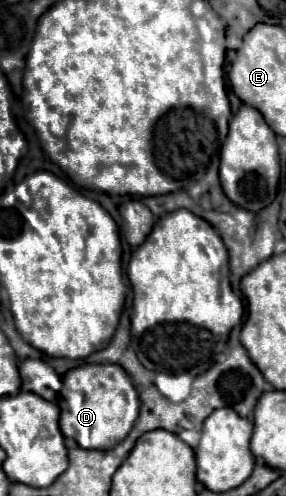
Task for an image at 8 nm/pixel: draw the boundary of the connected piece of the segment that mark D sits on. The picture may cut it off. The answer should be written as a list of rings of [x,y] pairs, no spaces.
[[[83,365],[71,369],[63,375],[63,386],[57,397],[60,430],[84,449],[115,447],[115,443],[127,437],[139,415],[137,399],[129,375],[119,365]]]

